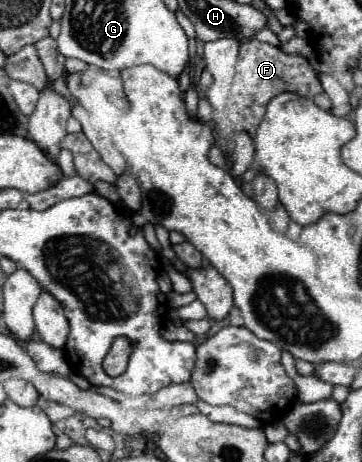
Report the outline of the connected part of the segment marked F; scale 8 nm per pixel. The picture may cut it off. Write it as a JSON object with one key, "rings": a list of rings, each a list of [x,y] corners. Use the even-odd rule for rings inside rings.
{"rings":[[[245,40],[239,50],[237,72],[227,100],[227,116],[233,128],[237,132],[247,132],[249,136],[255,136],[255,130],[261,124],[269,100],[281,92],[293,92],[303,98],[311,98],[323,110],[331,108],[331,100],[321,86],[319,74],[311,68],[311,64],[303,56],[285,54],[281,48],[275,48],[259,40]]]}

